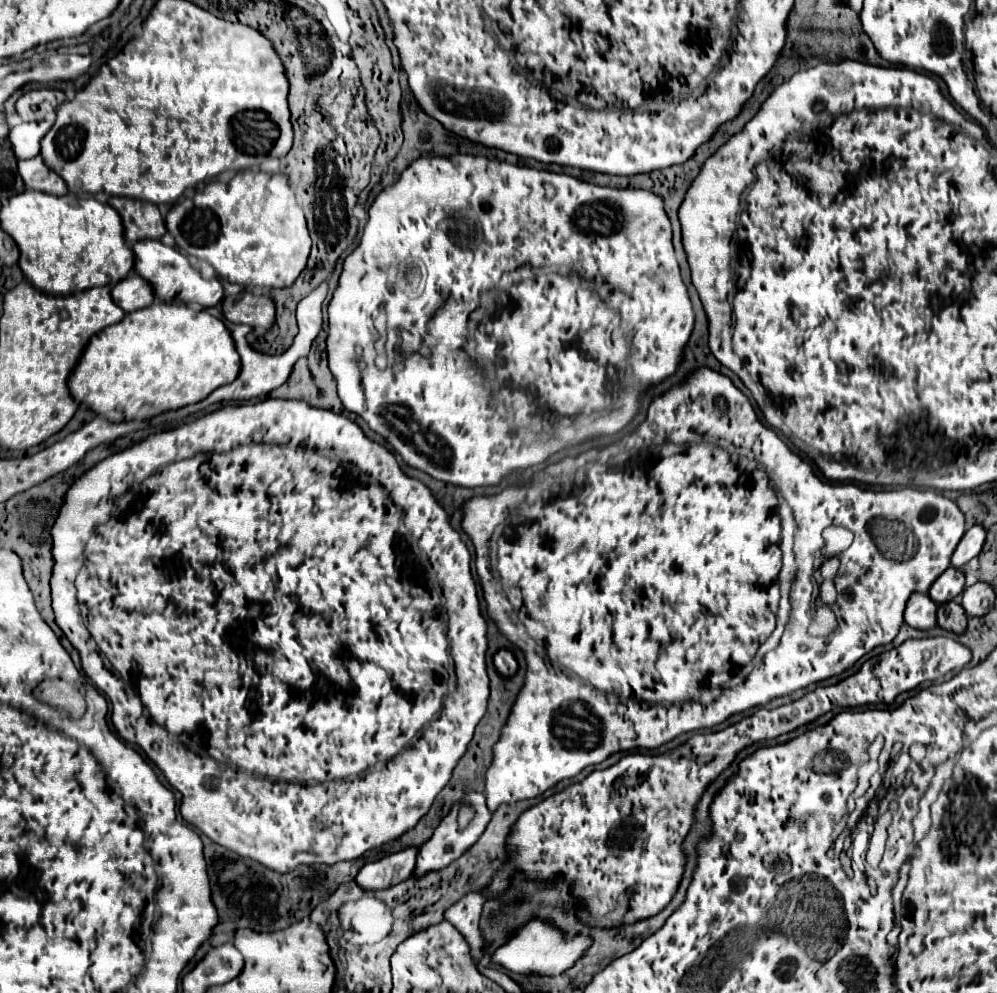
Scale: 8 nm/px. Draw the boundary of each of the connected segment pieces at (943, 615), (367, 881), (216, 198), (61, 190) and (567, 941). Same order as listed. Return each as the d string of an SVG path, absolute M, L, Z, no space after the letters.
M950 600L950 602L944 602L938 606L938 624L950 632L964 632L966 628L966 622L968 622L968 616L962 608L962 604L958 604L956 600Z
M404 848L398 854L390 854L378 862L370 862L362 866L354 882L368 892L396 886L402 880L410 878L416 864L416 854L418 854L416 848Z
M240 172L228 182L210 182L202 192L176 202L168 216L166 228L176 238L176 246L198 260L212 264L216 274L228 282L246 288L288 288L306 268L310 254L310 232L302 208L296 204L294 192L284 174Z
M42 156L20 160L18 172L30 190L40 190L46 194L56 194L56 196L64 196L68 192L66 182L44 164Z
M532 922L528 926L524 926L522 930L518 930L508 944L500 946L494 952L494 962L512 970L512 972L520 972L520 974L528 974L528 972L536 972L536 974L546 974L546 976L554 976L554 974L562 974L566 968L570 968L580 956L582 952L592 944L592 940L588 936L564 936L560 930L556 930L552 924L546 922Z

